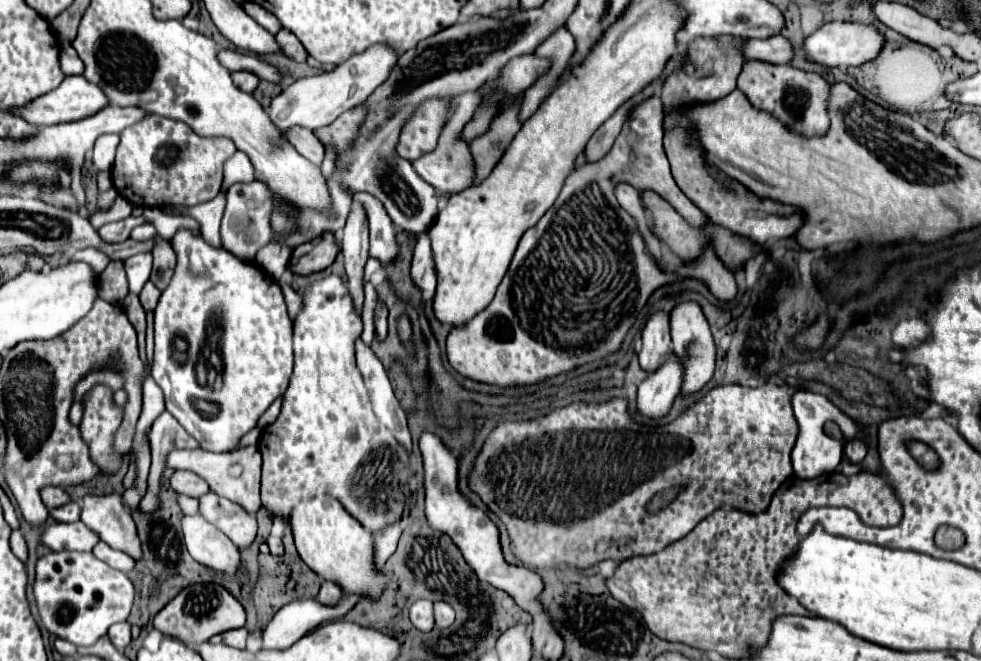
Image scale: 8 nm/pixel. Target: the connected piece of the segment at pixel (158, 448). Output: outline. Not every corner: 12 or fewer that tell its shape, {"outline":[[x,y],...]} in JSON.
{"outline":[[162,412],[150,430],[152,468],[144,512],[158,506],[158,484],[164,452],[196,450],[200,444]]}

